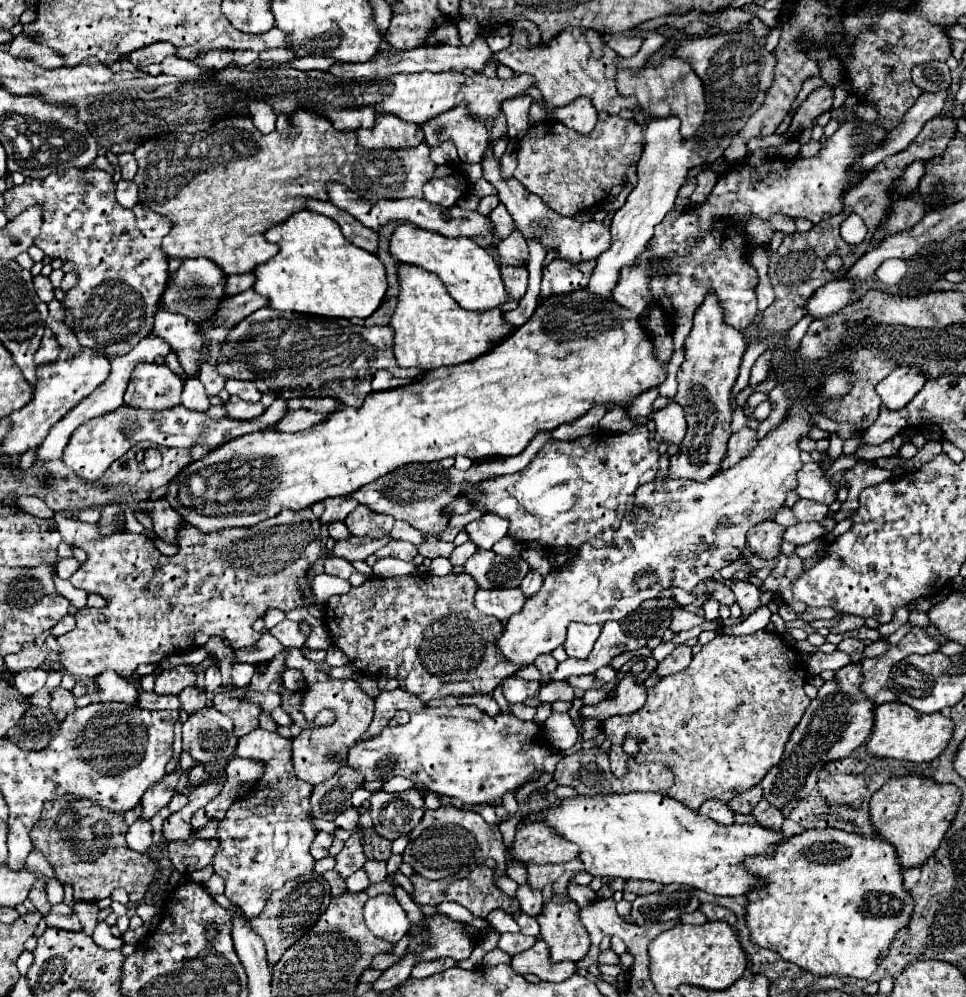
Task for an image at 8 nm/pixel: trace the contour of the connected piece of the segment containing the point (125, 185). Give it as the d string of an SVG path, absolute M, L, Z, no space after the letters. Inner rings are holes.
M119 180L119 182L117 182L115 196L117 196L117 202L119 202L123 208L131 208L131 206L135 206L135 204L139 202L135 182L125 182L125 180Z

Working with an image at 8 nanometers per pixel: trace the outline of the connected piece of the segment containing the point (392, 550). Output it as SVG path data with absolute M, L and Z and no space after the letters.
M391 540L387 546L383 546L381 550L375 552L377 558L399 558L399 560L407 560L411 562L417 556L417 548L411 542L401 542L401 540Z

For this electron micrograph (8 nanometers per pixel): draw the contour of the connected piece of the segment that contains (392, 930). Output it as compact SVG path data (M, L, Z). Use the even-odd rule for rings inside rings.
M377 894L367 900L365 908L367 928L387 944L397 944L409 932L409 920L391 894Z

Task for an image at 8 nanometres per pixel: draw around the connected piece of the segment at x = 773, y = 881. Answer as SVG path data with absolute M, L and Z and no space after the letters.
M809 828L797 836L785 838L783 842L779 842L779 846L775 846L775 854L771 856L751 856L745 858L745 870L755 874L757 878L761 878L761 886L751 888L747 892L747 908L745 908L745 922L751 934L751 942L755 942L761 948L767 950L775 950L781 958L787 958L787 962L797 964L799 968L815 974L815 976L839 976L839 978L869 978L877 964L881 962L881 958L887 954L889 944L895 936L897 930L901 930L913 910L913 902L909 892L903 890L903 870L897 864L897 856L891 844L887 844L885 840L879 838L863 838L859 834L849 834L843 830L835 830L835 828Z

